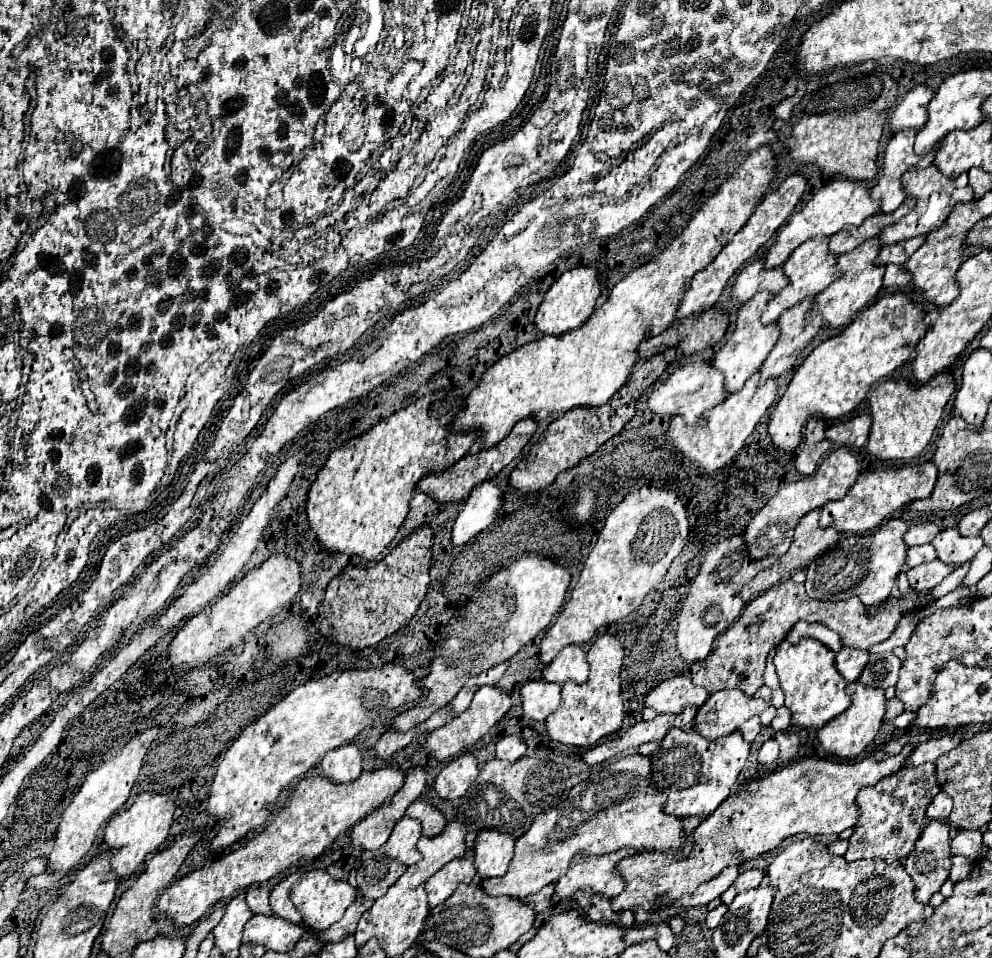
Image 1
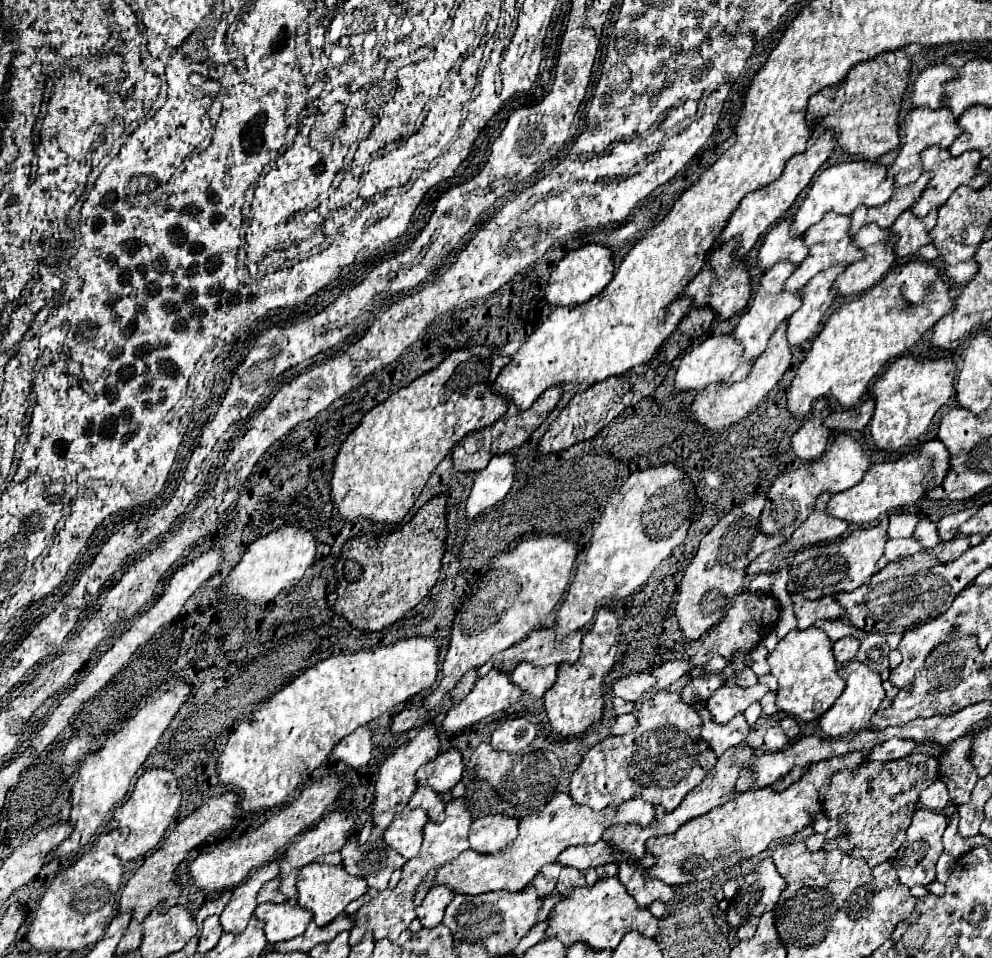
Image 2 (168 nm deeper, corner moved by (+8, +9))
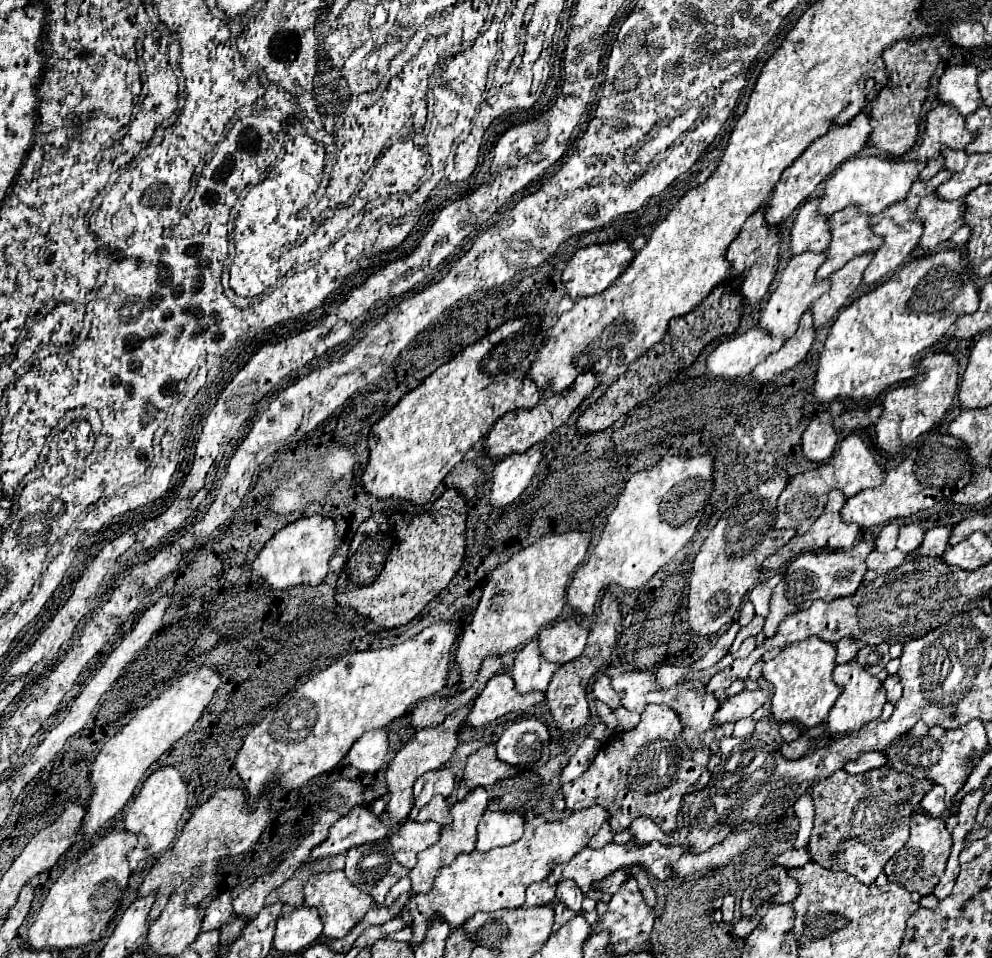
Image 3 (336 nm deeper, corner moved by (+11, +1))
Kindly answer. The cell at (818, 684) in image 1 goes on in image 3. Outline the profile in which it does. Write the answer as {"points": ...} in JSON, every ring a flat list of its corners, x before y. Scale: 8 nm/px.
{"points":[[810,636,802,642,790,644,788,648,782,648,774,660,762,666,762,676,774,686,772,714,778,722,798,722,806,728,812,728,826,720,830,708,834,706,836,698,842,692,832,682,834,658,836,658,834,644]]}

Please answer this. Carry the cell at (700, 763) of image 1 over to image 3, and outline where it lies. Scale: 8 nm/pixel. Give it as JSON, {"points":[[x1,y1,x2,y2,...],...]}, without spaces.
{"points":[[650,704,640,724,634,730,612,734,602,742,594,762,574,782,562,786,568,810,584,810,602,806,610,814,612,832,626,830,636,818,652,818,662,832,670,834,676,828,676,814,682,796,698,782,710,760,710,750,690,750,680,740,680,718,664,704]]}

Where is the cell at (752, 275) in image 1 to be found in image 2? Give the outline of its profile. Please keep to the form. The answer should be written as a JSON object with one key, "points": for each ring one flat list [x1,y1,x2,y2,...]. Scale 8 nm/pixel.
{"points":[[781,220,765,234,757,254,759,270,767,270,777,262,791,262,797,266,807,256,807,246,803,244,801,236,789,236,789,222,791,220]]}

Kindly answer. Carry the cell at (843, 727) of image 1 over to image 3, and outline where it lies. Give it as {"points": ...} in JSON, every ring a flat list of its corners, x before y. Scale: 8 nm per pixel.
{"points":[[856,660,836,666,832,678,834,678,834,682,838,686,844,686,842,694,838,696,838,700,834,702,834,706,832,706,830,714,828,714,828,730,834,736,856,732,864,724,876,720,882,714,882,706,886,704,886,690,882,686,882,682,876,676,872,676,870,672,866,672,864,668,860,668,860,664]]}

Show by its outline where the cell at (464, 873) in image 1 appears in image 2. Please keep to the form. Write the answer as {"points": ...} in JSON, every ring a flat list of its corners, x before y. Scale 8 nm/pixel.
{"points":[[433,886,427,892,425,900,415,908,417,918,421,920,421,924,425,928,433,928,433,926,441,924,443,912,445,912,447,904,451,902,451,896,453,896,453,892,449,886]]}

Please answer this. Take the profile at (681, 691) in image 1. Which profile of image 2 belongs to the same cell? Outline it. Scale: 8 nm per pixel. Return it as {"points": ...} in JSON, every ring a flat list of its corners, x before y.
{"points":[[631,674,631,676,623,676,623,678,617,678,611,686,613,694,623,698,623,700,629,700,629,702,635,702,639,700,647,690,651,690,655,684,655,676,653,674]]}

